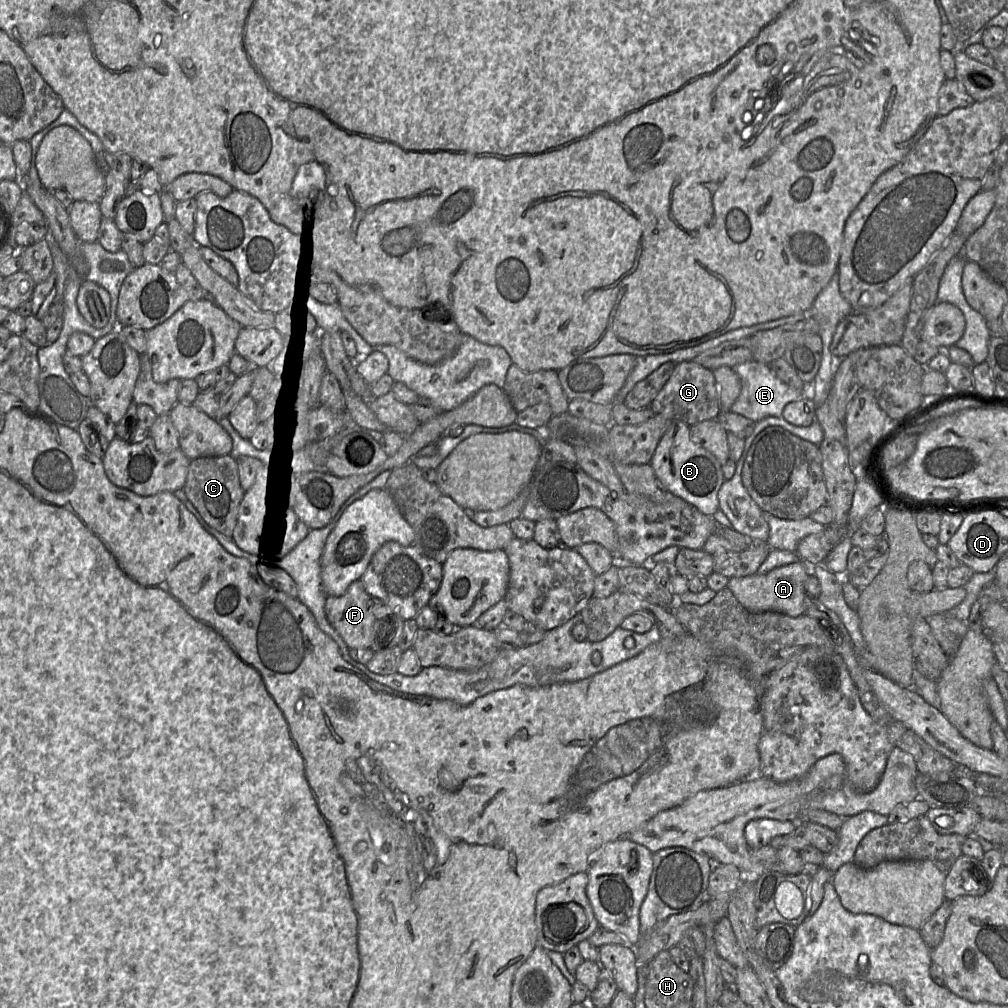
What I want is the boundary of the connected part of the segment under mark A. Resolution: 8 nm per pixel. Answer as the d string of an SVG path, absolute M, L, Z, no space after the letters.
M802 561L781 566L766 574L752 574L744 577L729 578L727 587L738 602L749 612L759 613L774 611L791 617L805 613L804 599L807 595L805 582L810 575L811 567Z

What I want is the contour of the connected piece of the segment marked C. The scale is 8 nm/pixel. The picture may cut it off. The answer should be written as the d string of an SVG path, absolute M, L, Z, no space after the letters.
M229 455L190 459L183 491L208 526L231 538L237 522L238 509L244 495L238 479L235 460Z

